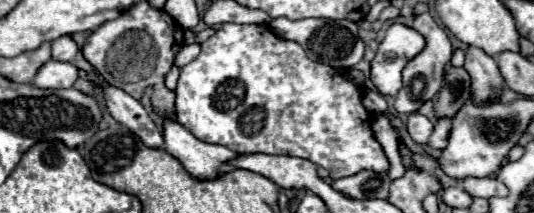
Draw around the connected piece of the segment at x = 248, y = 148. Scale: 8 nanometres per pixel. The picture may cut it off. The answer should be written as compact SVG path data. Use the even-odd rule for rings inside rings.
M224 23L222 29L202 43L202 53L180 69L176 87L176 121L200 141L218 143L238 153L310 159L328 169L332 179L348 177L364 169L388 171L388 159L370 127L370 113L362 105L362 89L330 65L308 59L298 43L276 37L266 25Z

